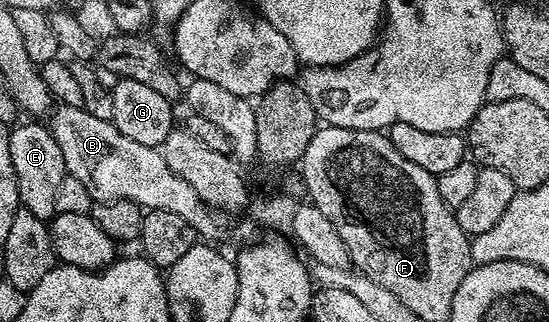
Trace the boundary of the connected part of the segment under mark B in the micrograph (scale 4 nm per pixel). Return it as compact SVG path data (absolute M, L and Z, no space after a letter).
M56 106L50 112L49 126L57 145L61 145L67 173L77 177L77 181L89 189L92 200L104 203L124 199L147 211L177 213L177 217L185 217L185 221L189 221L196 236L207 241L223 239L230 233L232 220L204 204L197 189L169 169L160 148L140 145L138 141L125 137L125 133L121 133L110 119L93 117L93 113L83 106Z

